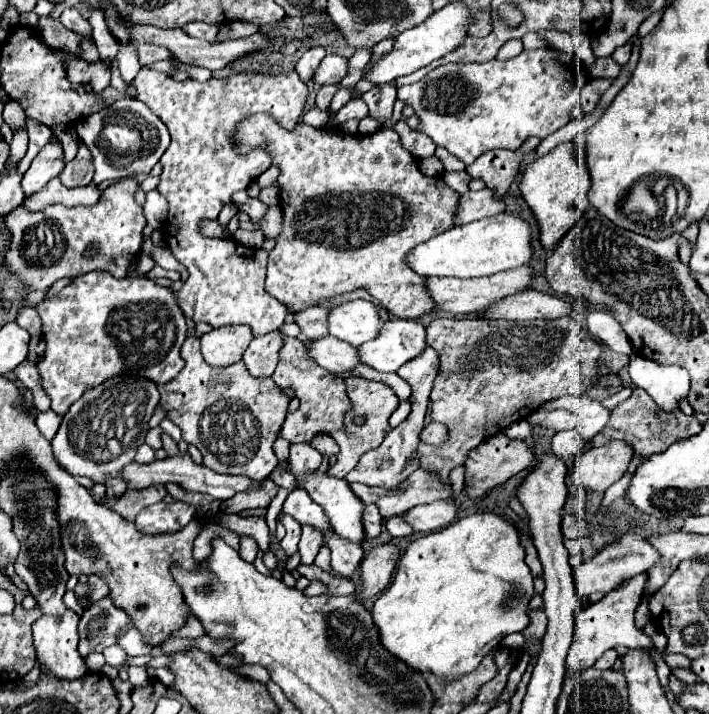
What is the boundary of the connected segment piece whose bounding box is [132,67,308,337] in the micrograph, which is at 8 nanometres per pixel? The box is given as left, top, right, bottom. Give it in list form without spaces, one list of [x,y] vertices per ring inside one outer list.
[[[142,67],[134,79],[132,99],[146,103],[150,111],[166,123],[172,135],[172,143],[162,157],[164,171],[158,185],[158,191],[168,199],[168,219],[162,233],[172,255],[188,269],[188,281],[176,293],[176,301],[182,313],[194,323],[206,321],[212,327],[248,325],[254,337],[274,331],[284,323],[286,307],[264,289],[268,251],[250,249],[232,239],[204,237],[200,233],[200,221],[216,219],[222,205],[230,203],[236,191],[248,189],[272,163],[270,155],[260,149],[238,157],[230,141],[234,125],[250,113],[270,111],[282,125],[294,127],[302,115],[306,97],[308,87],[296,71],[280,75],[242,71],[204,83],[194,79],[178,83],[166,73]]]

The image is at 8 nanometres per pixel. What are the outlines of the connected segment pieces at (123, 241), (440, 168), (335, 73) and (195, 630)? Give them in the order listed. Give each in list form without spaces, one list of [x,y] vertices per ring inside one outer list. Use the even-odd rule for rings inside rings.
[[[122,179],[106,189],[102,201],[92,207],[66,207],[48,205],[42,211],[14,209],[6,217],[6,227],[12,233],[10,249],[6,255],[8,269],[20,277],[30,291],[48,289],[58,279],[70,275],[84,275],[88,271],[108,271],[114,277],[126,277],[132,261],[140,251],[142,231],[146,219],[142,207],[134,201],[136,179]],[[88,247],[96,247],[94,257],[86,257]]]
[[[428,157],[428,159],[420,161],[420,171],[426,177],[440,177],[444,173],[444,165],[438,157]]]
[[[328,55],[322,59],[322,63],[318,65],[316,73],[312,75],[314,83],[340,83],[344,79],[344,75],[348,73],[348,59],[346,57],[338,57],[338,55]]]
[[[190,617],[188,623],[182,627],[182,631],[178,631],[174,637],[190,637],[190,639],[196,639],[196,637],[200,637],[200,635],[204,635],[202,623],[200,623],[196,617]]]

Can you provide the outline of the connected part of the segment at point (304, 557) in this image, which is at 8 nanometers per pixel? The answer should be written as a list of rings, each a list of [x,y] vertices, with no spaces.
[[[302,525],[301,529],[301,539],[298,544],[298,551],[301,557],[300,563],[310,565],[310,563],[314,563],[314,557],[316,557],[318,551],[320,551],[322,537],[320,537],[320,533],[318,533],[314,527]]]

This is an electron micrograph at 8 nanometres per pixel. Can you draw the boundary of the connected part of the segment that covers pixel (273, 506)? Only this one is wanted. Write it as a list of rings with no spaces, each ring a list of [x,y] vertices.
[[[280,489],[280,495],[278,495],[278,497],[274,497],[274,499],[272,499],[272,503],[268,505],[268,517],[266,517],[268,525],[276,525],[276,515],[280,513],[280,505],[286,501],[288,493],[290,493],[288,489]]]

